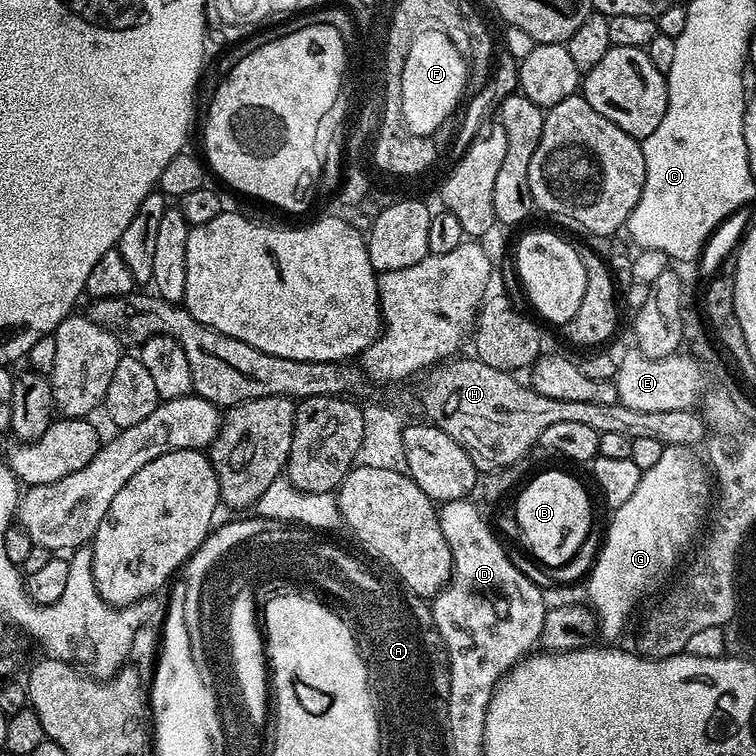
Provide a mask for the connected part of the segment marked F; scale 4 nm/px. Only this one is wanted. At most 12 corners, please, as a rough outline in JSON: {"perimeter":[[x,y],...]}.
{"perimeter":[[419,36],[401,68],[411,133],[435,132],[461,107],[465,53]]}

